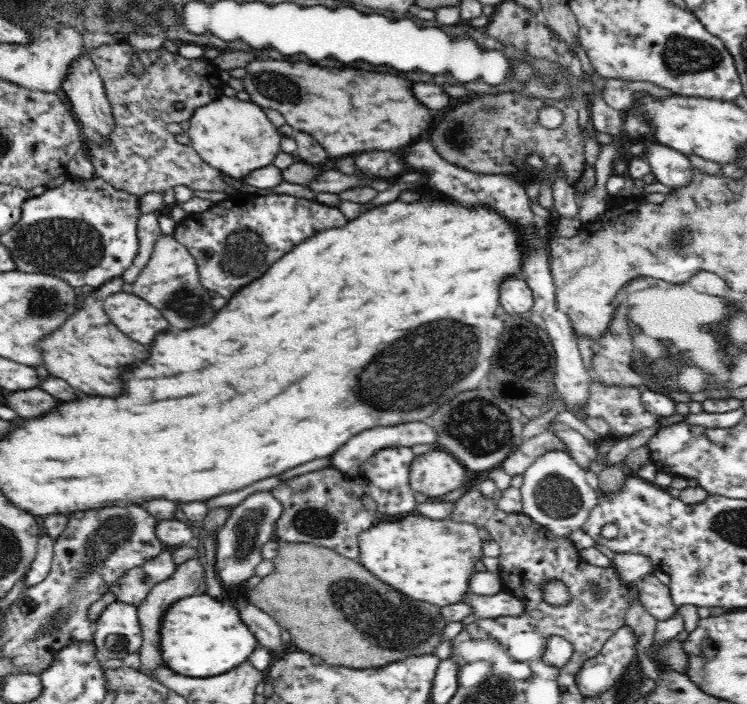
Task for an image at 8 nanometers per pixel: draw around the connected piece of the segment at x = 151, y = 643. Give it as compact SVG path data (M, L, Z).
M197 549L196 556L176 566L172 576L155 584L149 590L147 597L140 604L137 604L136 610L138 618L140 618L139 623L142 632L141 649L139 650L142 654L142 667L140 671L144 672L144 674L148 674L153 668L160 667L160 664L162 664L162 660L158 656L160 654L158 652L158 628L160 628L158 624L162 620L162 610L166 610L174 600L180 600L180 598L196 594L196 592L200 594L198 588L204 583L204 577L204 564L200 561L200 557L198 557Z

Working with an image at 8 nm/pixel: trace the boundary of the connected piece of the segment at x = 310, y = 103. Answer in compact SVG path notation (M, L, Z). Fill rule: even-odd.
M252 60L245 64L245 76L241 78L244 84L246 94L249 96L249 100L253 103L262 106L262 108L270 108L270 110L276 110L284 116L286 124L292 126L294 130L298 132L304 132L304 134L310 134L322 148L329 154L329 156L356 156L357 153L372 152L372 151L394 151L394 148L400 148L400 146L406 146L410 142L414 142L420 134L426 132L426 128L430 126L430 112L420 106L414 96L410 94L410 82L408 80L402 80L398 76L392 76L392 74L378 74L378 72L364 72L364 70L354 70L354 68L320 68L320 66L310 66L310 64L304 64L304 62L282 62L282 60Z

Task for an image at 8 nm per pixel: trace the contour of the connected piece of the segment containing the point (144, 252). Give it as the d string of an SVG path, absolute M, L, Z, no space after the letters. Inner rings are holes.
M158 213L141 214L137 220L138 252L132 259L130 266L124 269L121 280L133 284L140 276L151 257L153 246L158 237L163 233L158 222Z

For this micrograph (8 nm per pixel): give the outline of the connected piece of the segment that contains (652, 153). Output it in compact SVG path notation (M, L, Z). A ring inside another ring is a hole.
M653 143L644 149L643 156L650 165L651 174L660 184L673 190L692 181L694 170L688 155L660 143Z

